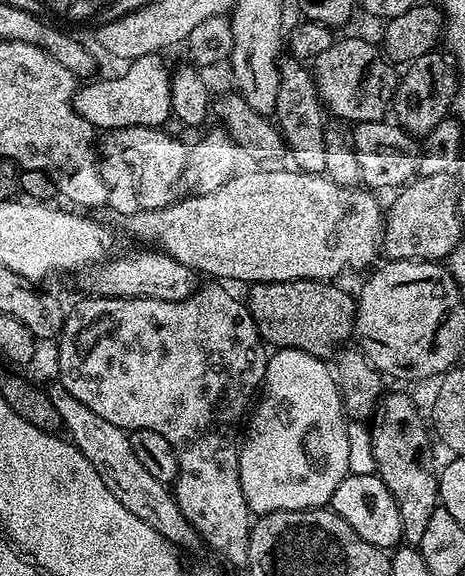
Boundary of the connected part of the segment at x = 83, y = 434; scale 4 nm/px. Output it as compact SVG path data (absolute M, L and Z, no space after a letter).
M51 377L47 383L44 382L43 388L53 407L58 410L70 440L81 453L84 453L86 459L100 474L101 481L105 482L109 491L117 497L117 501L121 502L129 513L145 521L163 539L171 542L172 546L184 549L183 547L199 545L200 537L191 522L181 513L174 494L166 484L150 476L145 470L145 465L137 460L128 432L113 425L111 421L106 421L105 418L94 413L93 409L77 401L68 390L65 390L63 383L57 377Z

